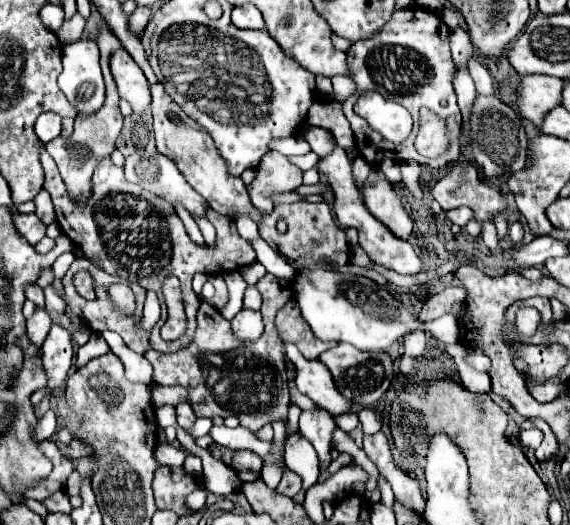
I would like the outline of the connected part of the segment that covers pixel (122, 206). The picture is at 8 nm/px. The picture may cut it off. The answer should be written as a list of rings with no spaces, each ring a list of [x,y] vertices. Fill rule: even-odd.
[[[41,148],[41,164],[45,170],[45,190],[49,190],[61,230],[85,252],[89,258],[97,258],[99,268],[109,274],[117,274],[137,282],[147,290],[161,290],[165,278],[177,276],[181,282],[183,306],[187,316],[187,328],[183,337],[175,341],[165,341],[160,337],[160,328],[168,317],[163,295],[158,293],[161,304],[161,318],[150,335],[150,344],[155,350],[163,353],[176,352],[186,348],[195,334],[195,312],[199,308],[199,296],[191,290],[191,280],[197,272],[215,274],[227,270],[241,270],[255,262],[255,250],[247,240],[237,234],[235,222],[227,216],[209,210],[209,220],[217,230],[215,246],[197,246],[191,242],[181,218],[175,214],[173,206],[167,200],[161,200],[153,192],[143,190],[137,184],[125,180],[123,170],[111,162],[111,156],[105,156],[95,170],[93,178],[93,196],[83,208],[77,208],[67,194],[67,188],[59,176],[57,166],[51,162],[51,156]],[[131,212],[131,214],[127,214]]]

